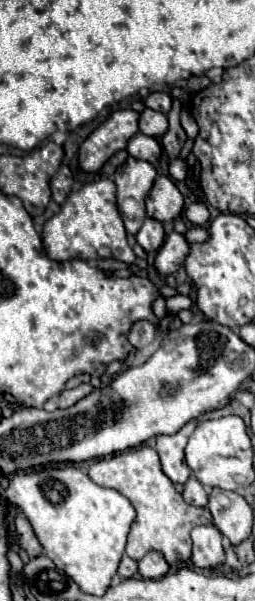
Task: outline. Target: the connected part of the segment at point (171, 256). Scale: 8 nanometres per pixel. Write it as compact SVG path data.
M171 232L165 238L165 244L159 248L157 256L155 256L155 270L159 276L169 276L173 274L185 260L185 256L189 254L189 244L185 240L185 236Z

